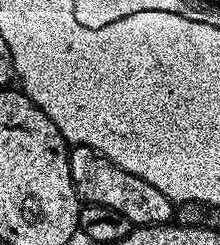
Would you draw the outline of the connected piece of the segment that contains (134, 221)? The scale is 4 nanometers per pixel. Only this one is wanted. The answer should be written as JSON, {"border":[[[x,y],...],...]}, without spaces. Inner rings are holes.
{"border":[[[76,144],[70,148],[68,170],[72,174],[74,188],[86,204],[103,204],[112,210],[120,210],[120,214],[124,214],[124,218],[128,218],[131,225],[169,224],[175,219],[174,201],[160,194],[156,186],[144,182],[144,178],[136,178],[136,174],[128,174],[128,170],[120,170],[120,166],[88,146]]]}

